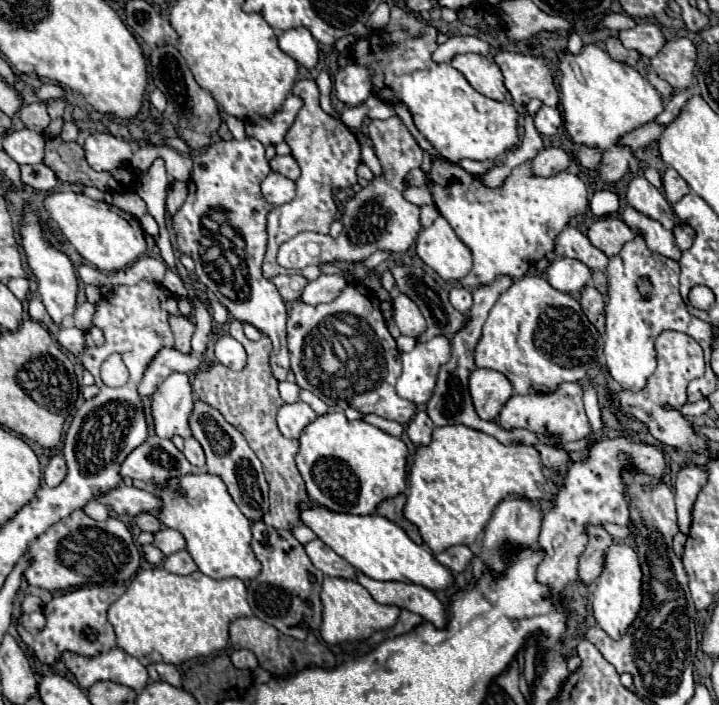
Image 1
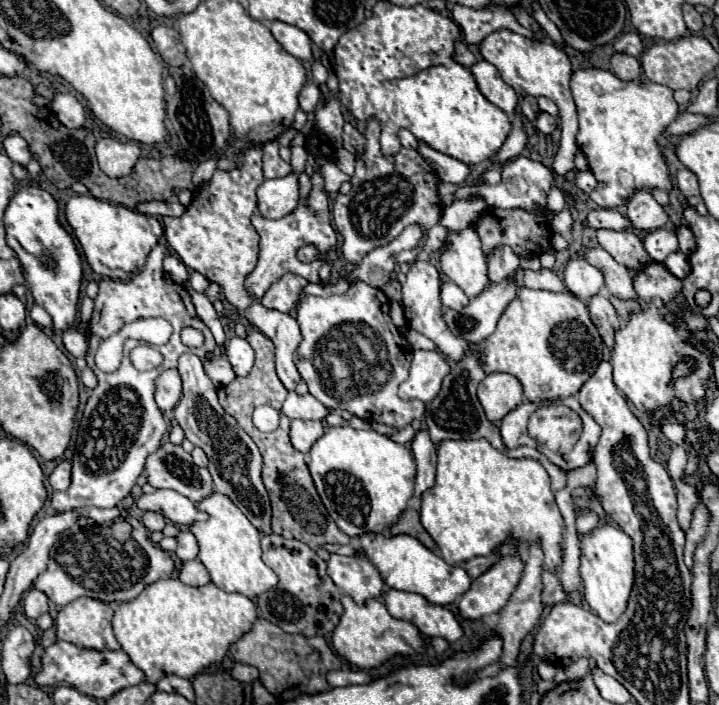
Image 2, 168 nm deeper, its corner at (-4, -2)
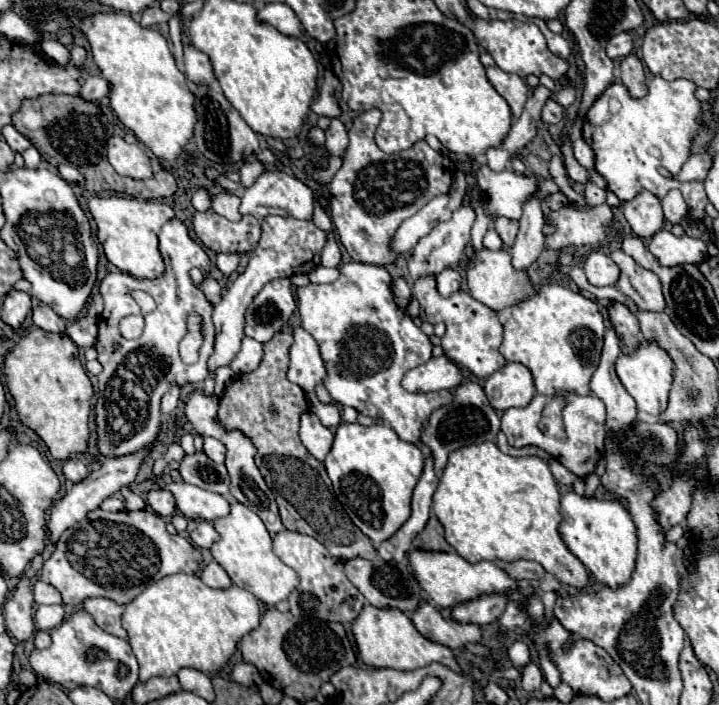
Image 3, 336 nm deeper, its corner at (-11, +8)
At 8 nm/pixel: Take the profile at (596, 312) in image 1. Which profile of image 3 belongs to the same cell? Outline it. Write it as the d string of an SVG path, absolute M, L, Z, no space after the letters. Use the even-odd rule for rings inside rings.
M611 300L611 306L607 308L607 312L609 312L609 322L613 330L621 340L621 352L631 354L631 350L635 350L635 346L639 344L639 322L635 314L617 300Z

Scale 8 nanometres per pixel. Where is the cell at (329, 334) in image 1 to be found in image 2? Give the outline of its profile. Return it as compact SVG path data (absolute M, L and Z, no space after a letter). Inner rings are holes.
M352 280L350 288L344 294L300 296L296 320L304 340L296 350L296 368L302 374L302 380L308 384L310 394L328 410L348 410L362 420L380 422L392 426L394 430L402 430L412 424L412 420L420 420L424 416L424 402L398 398L398 386L406 380L410 370L412 348L384 314L386 304L386 294L380 288L364 284L362 280Z

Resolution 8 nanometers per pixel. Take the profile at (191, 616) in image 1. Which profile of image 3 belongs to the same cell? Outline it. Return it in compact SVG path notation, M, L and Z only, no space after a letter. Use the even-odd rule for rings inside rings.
M171 574L167 578L161 578L159 582L151 584L147 590L143 590L135 600L131 600L125 606L125 612L121 616L123 628L129 634L129 644L133 648L133 654L139 662L139 682L145 682L153 676L171 676L177 674L179 668L195 668L205 674L217 674L225 665L225 662L233 656L237 642L255 630L259 626L259 600L239 588L209 588L199 580L197 574Z

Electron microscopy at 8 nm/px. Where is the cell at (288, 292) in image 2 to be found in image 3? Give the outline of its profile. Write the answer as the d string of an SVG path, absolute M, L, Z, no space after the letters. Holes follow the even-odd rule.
M289 278L271 280L253 300L245 314L245 334L257 342L267 342L279 332L295 312L293 284Z

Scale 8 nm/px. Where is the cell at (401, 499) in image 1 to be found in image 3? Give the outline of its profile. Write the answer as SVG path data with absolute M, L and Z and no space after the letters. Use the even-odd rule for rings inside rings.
M433 514L429 518L427 526L413 538L413 546L423 548L423 550L443 550L443 552L453 550L443 536L443 526L439 524L439 520Z

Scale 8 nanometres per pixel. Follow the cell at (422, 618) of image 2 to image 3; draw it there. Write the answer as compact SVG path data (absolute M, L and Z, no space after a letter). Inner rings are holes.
M421 600L417 604L417 608L411 612L411 620L425 638L431 638L447 648L461 648L465 642L479 642L481 638L477 624L465 624L453 618L445 618L441 610L427 600Z

